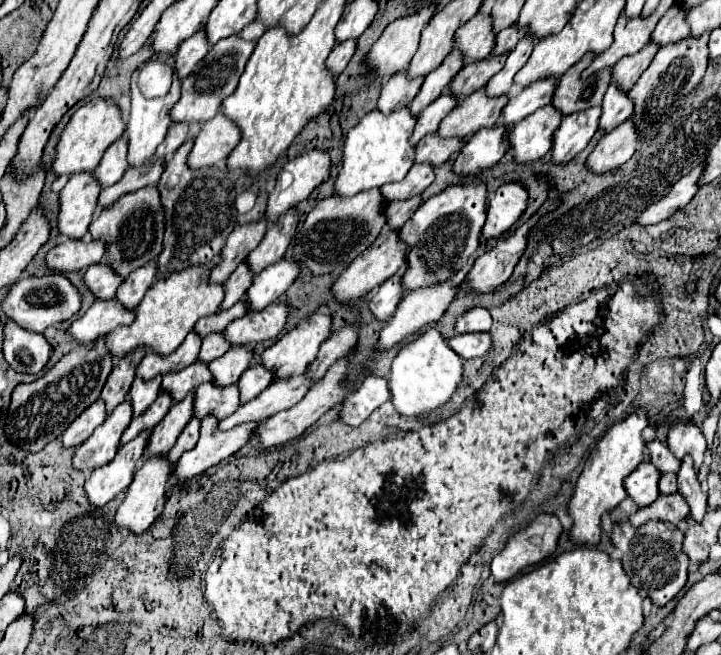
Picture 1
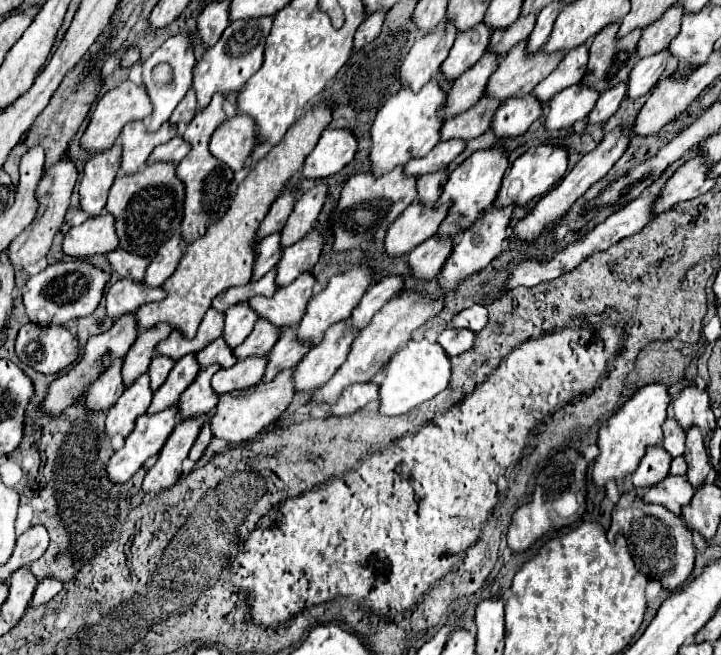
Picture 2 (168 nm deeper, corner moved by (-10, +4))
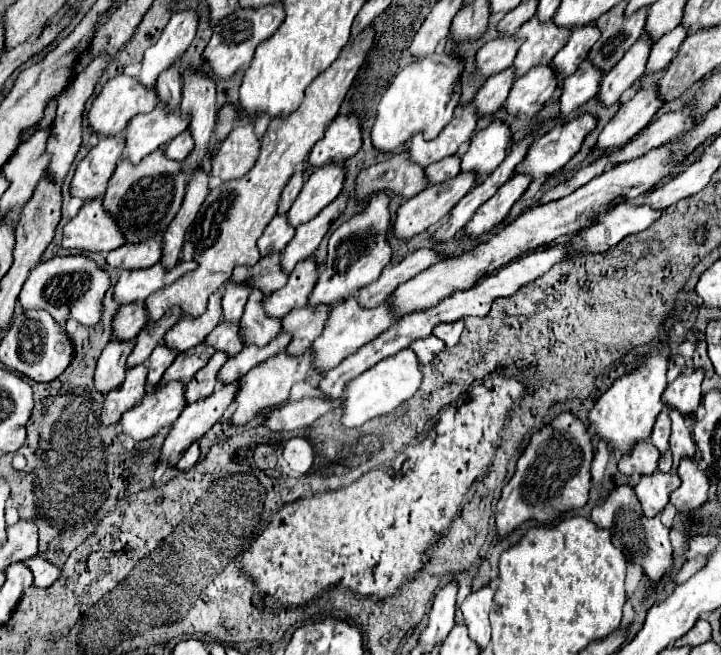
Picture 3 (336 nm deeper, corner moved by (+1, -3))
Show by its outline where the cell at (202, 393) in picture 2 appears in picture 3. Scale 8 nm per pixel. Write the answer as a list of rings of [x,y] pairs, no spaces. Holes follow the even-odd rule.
[[[216,352],[208,360],[208,364],[200,372],[196,372],[196,376],[186,386],[186,402],[196,402],[214,392],[214,388],[218,384],[218,372],[226,360],[228,360],[226,352]]]

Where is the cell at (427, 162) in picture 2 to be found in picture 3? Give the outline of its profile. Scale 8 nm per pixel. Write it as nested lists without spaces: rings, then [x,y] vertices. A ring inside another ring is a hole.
[[[468,102],[462,106],[460,114],[452,118],[448,128],[444,128],[444,132],[440,132],[440,136],[436,136],[434,140],[414,136],[408,144],[408,152],[416,164],[426,168],[446,156],[456,154],[464,144],[468,144],[476,124],[478,124],[476,108],[472,108],[472,102]]]

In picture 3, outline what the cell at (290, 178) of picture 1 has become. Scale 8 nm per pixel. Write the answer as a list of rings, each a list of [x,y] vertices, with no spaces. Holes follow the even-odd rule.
[[[336,116],[324,138],[310,152],[310,164],[340,164],[354,156],[362,146],[362,128],[356,116]]]

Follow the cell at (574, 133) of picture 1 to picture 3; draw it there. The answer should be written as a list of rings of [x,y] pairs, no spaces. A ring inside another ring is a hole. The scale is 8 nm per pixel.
[[[644,32],[632,44],[632,48],[622,56],[622,60],[616,64],[616,68],[612,68],[612,72],[608,72],[602,78],[598,96],[604,104],[614,104],[616,100],[620,100],[622,92],[626,92],[644,74],[644,64],[648,62],[648,52],[650,52],[652,44],[654,42],[652,42],[650,34]]]

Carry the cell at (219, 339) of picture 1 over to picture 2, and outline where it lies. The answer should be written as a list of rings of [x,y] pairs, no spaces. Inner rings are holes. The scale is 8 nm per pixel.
[[[239,303],[231,309],[225,311],[225,329],[223,329],[223,339],[231,349],[243,343],[243,339],[253,331],[253,325],[257,321],[257,315],[249,309],[247,303]]]

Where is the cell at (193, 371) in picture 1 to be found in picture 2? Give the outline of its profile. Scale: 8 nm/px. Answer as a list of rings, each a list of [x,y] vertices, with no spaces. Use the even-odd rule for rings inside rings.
[[[221,337],[215,339],[211,345],[207,345],[207,349],[199,351],[199,353],[195,355],[195,359],[199,361],[199,373],[201,373],[205,367],[215,365],[215,363],[221,365],[221,367],[231,367],[231,365],[237,363],[237,359],[233,357],[233,349],[229,349]]]

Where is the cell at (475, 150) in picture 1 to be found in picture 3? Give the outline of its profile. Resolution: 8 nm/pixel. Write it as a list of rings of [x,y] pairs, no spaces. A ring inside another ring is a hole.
[[[550,66],[530,68],[524,76],[520,76],[520,80],[514,82],[504,106],[512,116],[524,112],[528,118],[532,118],[552,98],[558,84],[560,80],[554,68]]]

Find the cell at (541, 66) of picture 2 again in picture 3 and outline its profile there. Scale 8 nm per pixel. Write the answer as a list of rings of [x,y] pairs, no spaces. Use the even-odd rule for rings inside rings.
[[[532,16],[532,20],[522,24],[516,36],[524,42],[512,66],[516,68],[516,76],[524,76],[532,66],[550,64],[556,52],[568,42],[570,32],[568,28],[556,28],[552,20],[548,20],[548,24],[540,24],[540,20]]]

